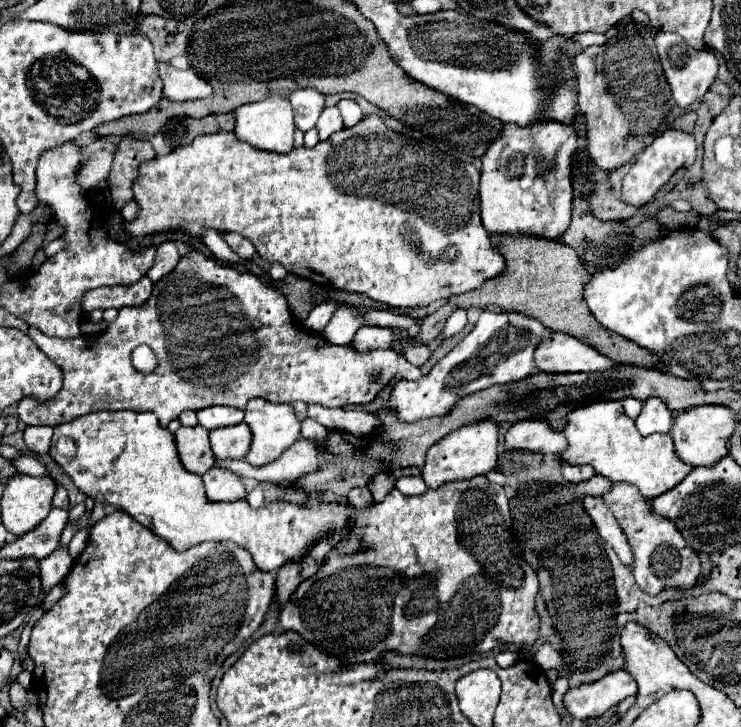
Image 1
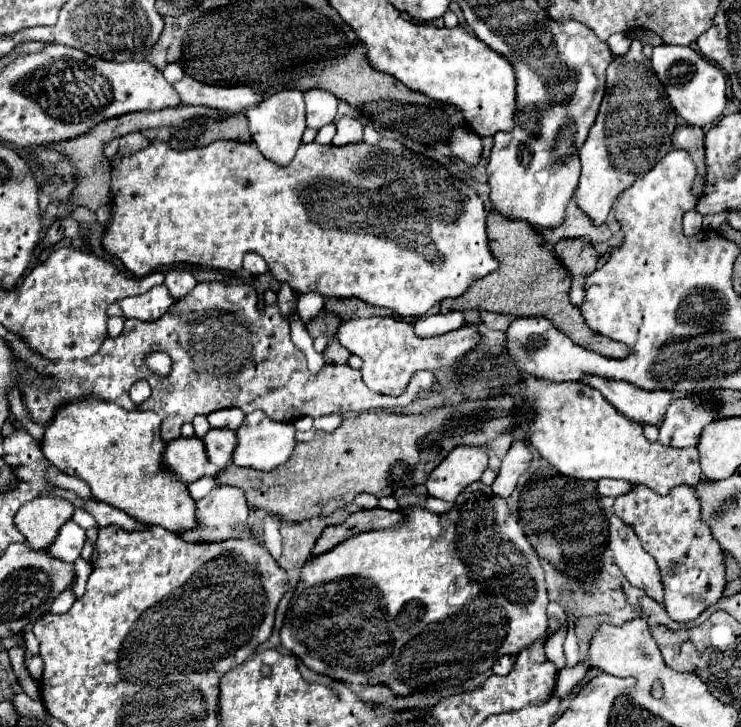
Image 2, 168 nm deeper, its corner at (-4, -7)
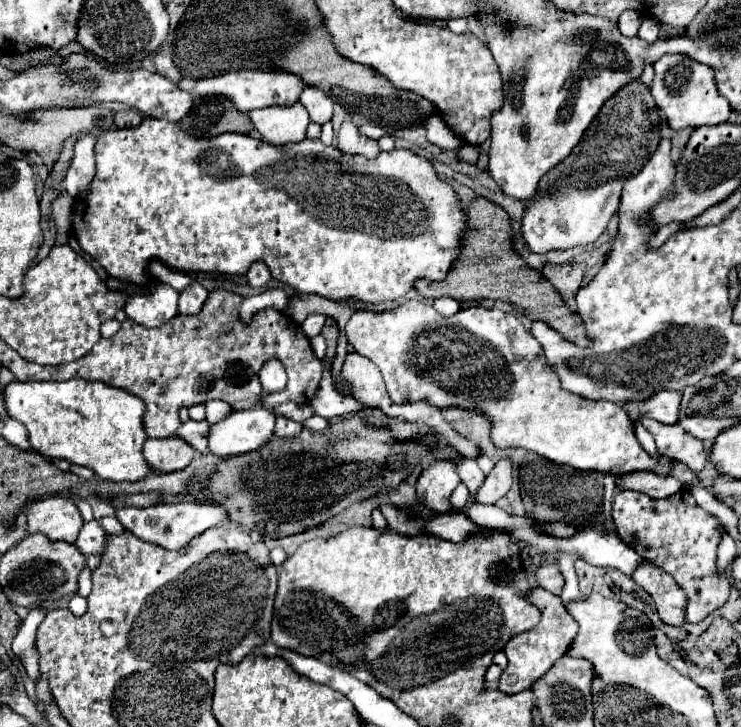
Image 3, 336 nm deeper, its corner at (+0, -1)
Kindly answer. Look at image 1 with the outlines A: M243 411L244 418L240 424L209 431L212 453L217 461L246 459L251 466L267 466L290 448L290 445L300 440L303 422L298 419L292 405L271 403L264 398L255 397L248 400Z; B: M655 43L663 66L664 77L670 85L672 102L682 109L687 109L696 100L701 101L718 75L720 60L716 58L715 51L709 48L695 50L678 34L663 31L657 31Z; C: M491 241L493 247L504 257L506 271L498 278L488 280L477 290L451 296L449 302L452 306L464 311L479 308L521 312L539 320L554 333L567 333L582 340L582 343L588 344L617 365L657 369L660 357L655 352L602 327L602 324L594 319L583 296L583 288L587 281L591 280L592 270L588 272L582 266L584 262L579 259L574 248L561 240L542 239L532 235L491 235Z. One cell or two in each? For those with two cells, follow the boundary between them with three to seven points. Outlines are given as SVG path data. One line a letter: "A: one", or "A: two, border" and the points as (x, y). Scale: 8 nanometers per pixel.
A: two, border (243, 420), (250, 431), (250, 445), (245, 453), (245, 458)
B: one
C: one

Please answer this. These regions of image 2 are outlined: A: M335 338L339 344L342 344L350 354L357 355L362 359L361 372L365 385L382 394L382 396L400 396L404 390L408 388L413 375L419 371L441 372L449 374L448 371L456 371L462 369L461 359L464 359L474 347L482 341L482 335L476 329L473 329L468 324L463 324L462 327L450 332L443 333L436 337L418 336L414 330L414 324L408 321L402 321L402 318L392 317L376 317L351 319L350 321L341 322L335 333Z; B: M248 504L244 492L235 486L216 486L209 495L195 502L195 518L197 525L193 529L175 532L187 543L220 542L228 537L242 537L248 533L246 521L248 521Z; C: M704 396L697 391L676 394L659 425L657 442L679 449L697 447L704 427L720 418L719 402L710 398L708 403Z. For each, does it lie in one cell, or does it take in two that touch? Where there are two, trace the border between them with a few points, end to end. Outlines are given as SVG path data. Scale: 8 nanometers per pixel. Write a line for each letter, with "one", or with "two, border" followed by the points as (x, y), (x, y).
A: one
B: one
C: one

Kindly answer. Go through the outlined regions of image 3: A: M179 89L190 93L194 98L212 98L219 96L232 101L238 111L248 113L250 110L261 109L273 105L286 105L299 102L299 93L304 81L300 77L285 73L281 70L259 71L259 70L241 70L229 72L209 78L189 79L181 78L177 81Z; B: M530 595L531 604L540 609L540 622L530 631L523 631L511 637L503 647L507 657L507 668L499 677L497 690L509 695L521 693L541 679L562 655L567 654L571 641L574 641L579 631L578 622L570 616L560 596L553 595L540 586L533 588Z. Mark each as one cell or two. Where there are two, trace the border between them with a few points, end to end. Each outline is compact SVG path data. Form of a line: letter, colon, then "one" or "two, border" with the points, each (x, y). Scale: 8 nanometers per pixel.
A: one
B: one

